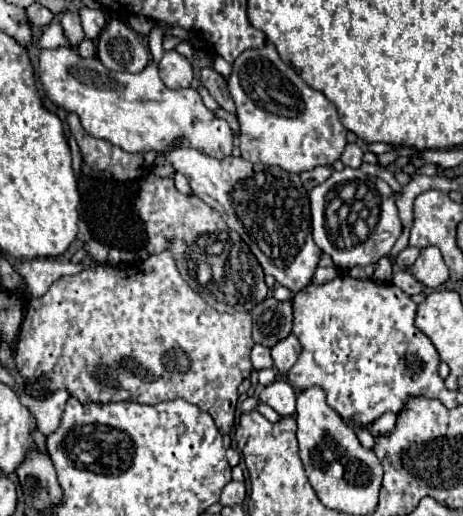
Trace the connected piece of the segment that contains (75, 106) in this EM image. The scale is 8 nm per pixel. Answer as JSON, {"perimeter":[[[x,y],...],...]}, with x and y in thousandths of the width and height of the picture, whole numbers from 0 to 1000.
{"perimeter":[[[339,48],[322,64],[320,87],[330,118],[294,145],[229,134],[216,114],[181,114],[151,91],[91,95],[91,172],[117,203],[143,211],[143,219],[164,219],[177,234],[177,246],[199,266],[238,273],[276,297],[302,297],[320,289],[341,297],[367,277],[402,269],[410,285],[454,304],[492,304],[501,297],[501,258],[492,238],[484,231],[467,231],[462,219],[441,207],[423,172],[363,172],[341,145],[359,60]]]}

